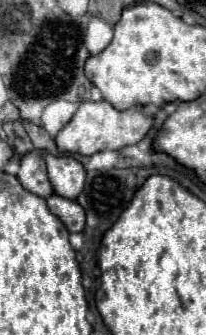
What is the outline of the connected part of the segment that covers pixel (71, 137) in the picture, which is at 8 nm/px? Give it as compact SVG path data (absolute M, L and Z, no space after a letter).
M84 101L78 105L74 117L70 119L70 123L66 127L62 127L62 131L56 135L56 145L58 151L64 155L94 155L98 151L120 151L126 145L136 145L140 139L144 139L144 135L150 131L152 127L152 117L142 113L142 107L132 107L126 111L118 111L114 109L110 103L100 101L100 103L92 103L92 101Z

